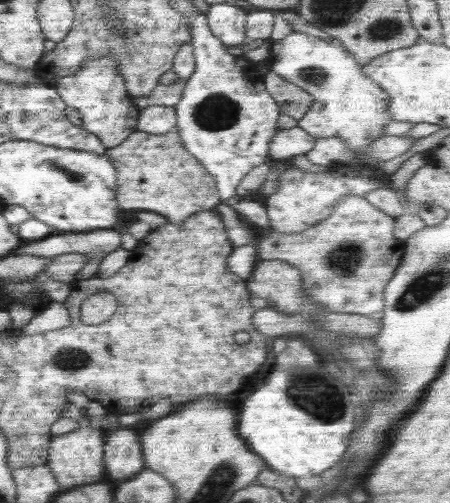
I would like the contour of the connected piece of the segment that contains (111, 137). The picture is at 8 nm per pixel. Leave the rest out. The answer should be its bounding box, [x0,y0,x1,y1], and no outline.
[55,55,140,149]

